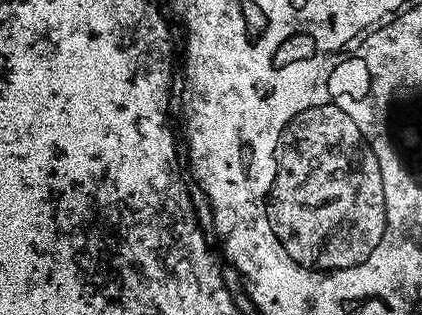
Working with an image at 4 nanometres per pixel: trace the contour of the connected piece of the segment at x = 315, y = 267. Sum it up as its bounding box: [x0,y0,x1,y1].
[263,98,391,278]

